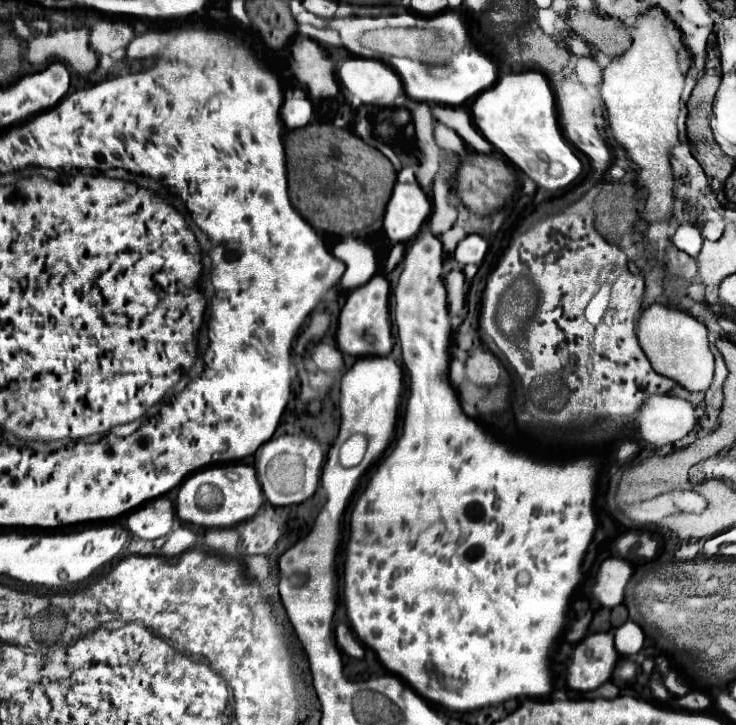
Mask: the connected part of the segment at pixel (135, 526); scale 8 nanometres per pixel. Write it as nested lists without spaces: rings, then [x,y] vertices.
[[[159,496],[135,508],[127,518],[127,528],[141,540],[155,540],[171,532],[173,520],[175,510],[171,500],[167,496]]]

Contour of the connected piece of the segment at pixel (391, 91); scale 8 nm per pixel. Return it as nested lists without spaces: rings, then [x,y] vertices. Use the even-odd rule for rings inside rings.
[[[349,58],[341,64],[339,78],[347,92],[357,96],[363,104],[379,108],[391,108],[393,100],[403,92],[397,74],[379,60]]]

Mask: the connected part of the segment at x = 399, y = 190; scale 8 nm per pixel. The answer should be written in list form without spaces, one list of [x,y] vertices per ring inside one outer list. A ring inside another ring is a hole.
[[[395,184],[387,204],[383,230],[389,242],[413,240],[431,214],[431,202],[419,184]]]

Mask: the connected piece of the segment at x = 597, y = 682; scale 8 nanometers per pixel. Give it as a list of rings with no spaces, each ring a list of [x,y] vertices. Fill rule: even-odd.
[[[587,634],[569,656],[567,666],[567,686],[577,692],[595,690],[611,678],[617,662],[617,650],[613,644],[613,634]]]

